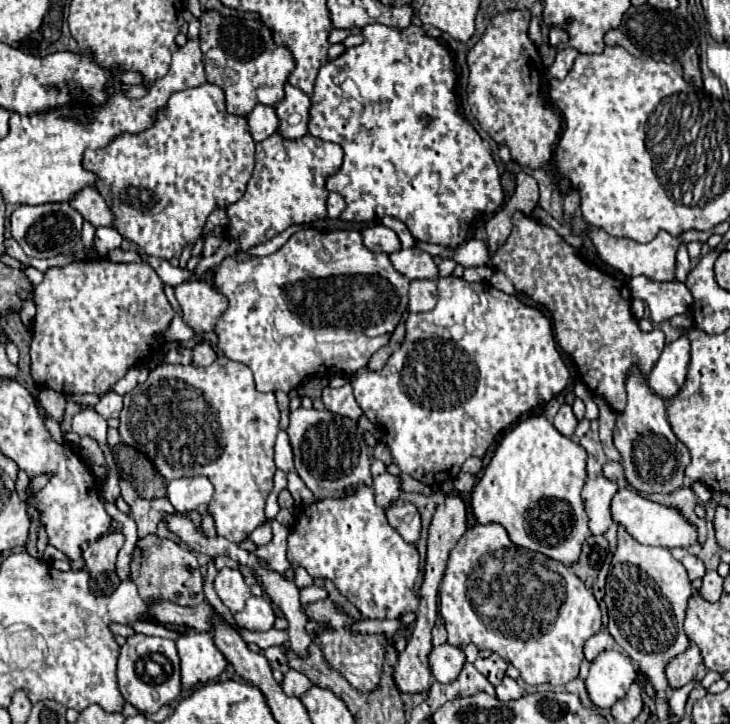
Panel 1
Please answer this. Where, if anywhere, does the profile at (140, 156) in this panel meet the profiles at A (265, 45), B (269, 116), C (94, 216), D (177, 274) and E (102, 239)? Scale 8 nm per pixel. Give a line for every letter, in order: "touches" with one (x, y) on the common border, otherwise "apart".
A: touches (225, 99)
B: touches (249, 130)
C: touches (106, 204)
D: touches (154, 255)
E: touches (119, 232)

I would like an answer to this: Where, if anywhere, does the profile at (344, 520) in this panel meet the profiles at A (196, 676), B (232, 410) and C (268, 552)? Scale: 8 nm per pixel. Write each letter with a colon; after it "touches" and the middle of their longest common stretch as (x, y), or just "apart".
A: apart
B: apart
C: touches (286, 549)

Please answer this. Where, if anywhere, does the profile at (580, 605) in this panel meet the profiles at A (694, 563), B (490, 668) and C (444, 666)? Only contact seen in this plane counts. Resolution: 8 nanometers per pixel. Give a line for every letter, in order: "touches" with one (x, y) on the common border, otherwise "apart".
A: apart
B: touches (497, 654)
C: touches (454, 645)

